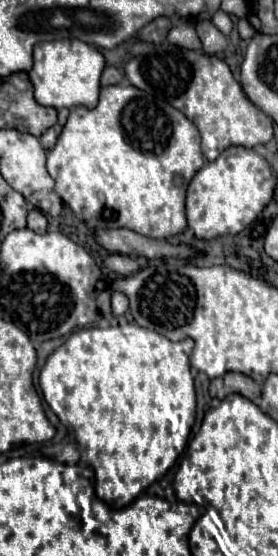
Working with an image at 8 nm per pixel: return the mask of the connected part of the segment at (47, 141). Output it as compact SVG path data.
M55 124L55 126L51 126L51 128L49 128L41 138L39 138L39 142L43 144L43 148L45 148L45 150L51 150L51 148L55 146L55 142L57 142L59 134L61 134L61 126L59 126L59 124Z

